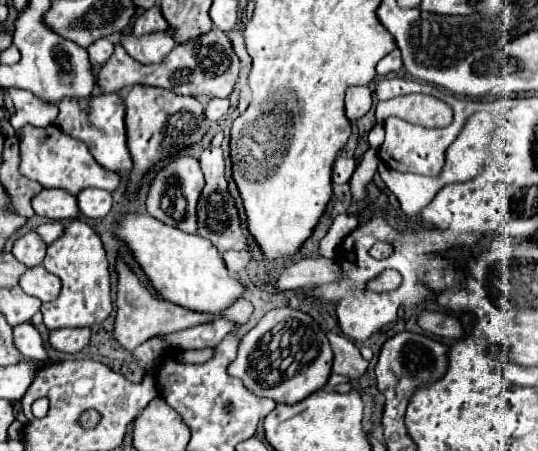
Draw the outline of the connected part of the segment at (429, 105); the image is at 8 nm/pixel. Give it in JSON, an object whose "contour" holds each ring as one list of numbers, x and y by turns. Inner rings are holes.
{"contour":[[410,94,380,101,376,107,378,123,384,123,390,115,422,127,446,127,452,123,452,109,432,95]]}

